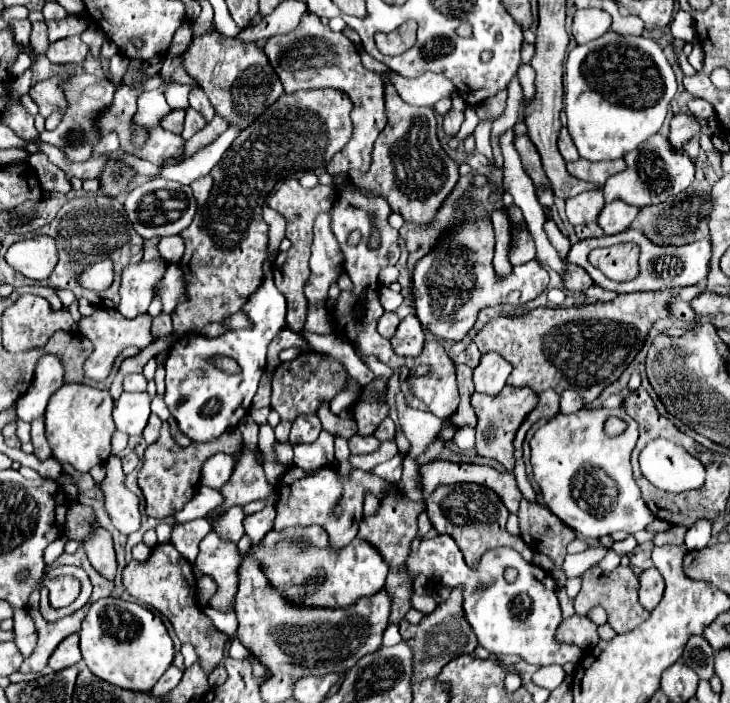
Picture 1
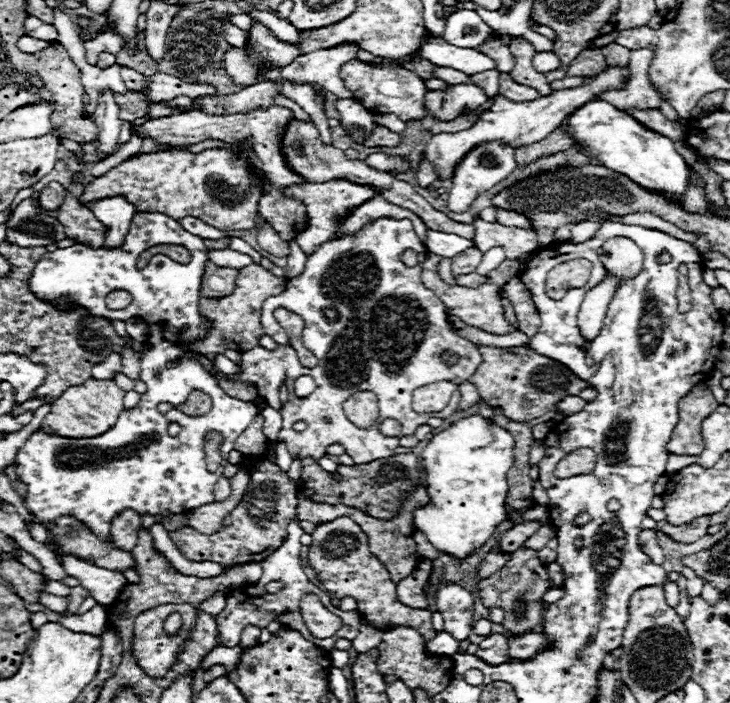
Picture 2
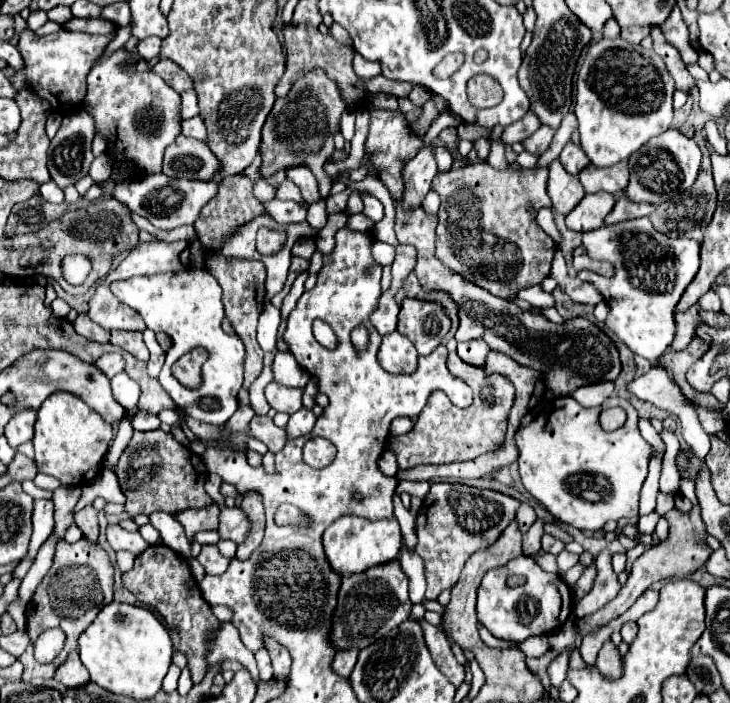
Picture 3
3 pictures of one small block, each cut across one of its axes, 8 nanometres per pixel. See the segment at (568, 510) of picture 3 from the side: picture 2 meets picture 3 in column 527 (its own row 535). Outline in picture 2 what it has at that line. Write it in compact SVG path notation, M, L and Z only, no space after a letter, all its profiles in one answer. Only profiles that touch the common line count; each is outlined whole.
M480 414L460 418L440 434L436 434L422 452L426 478L428 478L428 496L432 504L414 512L416 528L424 532L426 538L448 556L464 558L472 550L480 548L496 530L496 526L502 520L506 520L506 514L504 514L504 506L506 506L504 500L506 500L506 488L508 488L506 472L514 462L512 454L514 454L514 436Z

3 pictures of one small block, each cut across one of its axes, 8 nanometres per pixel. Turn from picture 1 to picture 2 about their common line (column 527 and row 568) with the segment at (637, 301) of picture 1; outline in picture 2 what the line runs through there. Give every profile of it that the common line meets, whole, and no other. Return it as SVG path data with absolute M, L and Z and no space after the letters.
M342 516L332 522L318 524L316 530L312 532L308 562L316 570L324 588L328 592L332 592L332 598L336 598L336 600L340 600L344 596L356 598L358 614L366 622L384 624L386 628L410 626L410 628L418 630L426 642L438 634L432 626L430 610L412 610L410 606L398 602L396 586L390 580L386 566L368 550L368 536L360 530L360 526L354 520Z

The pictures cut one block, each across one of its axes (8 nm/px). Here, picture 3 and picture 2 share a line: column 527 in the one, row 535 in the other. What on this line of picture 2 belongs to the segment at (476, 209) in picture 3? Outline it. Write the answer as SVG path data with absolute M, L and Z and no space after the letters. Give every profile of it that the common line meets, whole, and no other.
M260 460L250 470L250 484L246 488L244 500L238 504L238 508L234 508L234 512L230 512L230 516L226 516L220 532L200 534L194 528L184 526L176 532L170 532L170 538L188 560L214 560L224 568L246 562L260 562L282 546L284 538L288 536L288 524L298 520L296 508L296 482L288 478L288 474L282 472L276 464Z

